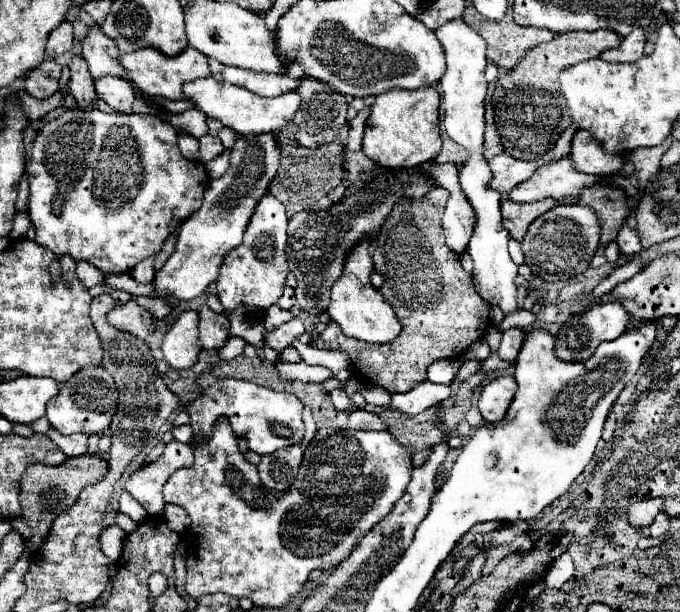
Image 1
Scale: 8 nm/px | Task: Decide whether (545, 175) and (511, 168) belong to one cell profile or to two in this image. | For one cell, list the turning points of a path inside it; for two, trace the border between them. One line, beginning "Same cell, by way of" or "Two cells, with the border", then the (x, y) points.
Two cells, with the border (506, 196), (518, 184), (526, 183), (526, 180), (530, 180), (540, 164)

